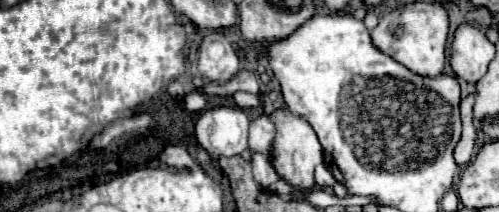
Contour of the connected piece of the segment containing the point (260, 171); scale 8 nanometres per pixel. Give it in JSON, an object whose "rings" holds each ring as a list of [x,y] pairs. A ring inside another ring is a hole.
{"rings":[[[254,153],[250,163],[252,163],[252,171],[254,171],[254,181],[256,181],[260,187],[268,189],[272,183],[276,183],[276,181],[280,179],[280,175],[278,175],[278,171],[274,169],[270,157],[266,157],[266,155],[262,155],[262,153]]]}

